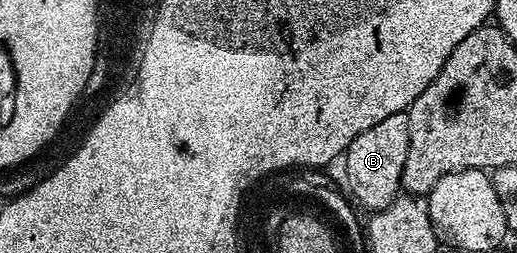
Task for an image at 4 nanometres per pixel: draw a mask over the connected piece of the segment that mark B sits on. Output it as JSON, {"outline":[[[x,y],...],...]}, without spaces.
{"outline":[[[405,112],[391,114],[391,118],[383,118],[383,122],[375,122],[371,130],[363,130],[355,142],[345,151],[343,163],[349,171],[349,184],[357,195],[357,200],[373,214],[385,209],[402,191],[401,179],[403,166],[407,162],[409,149],[409,118]]]}

